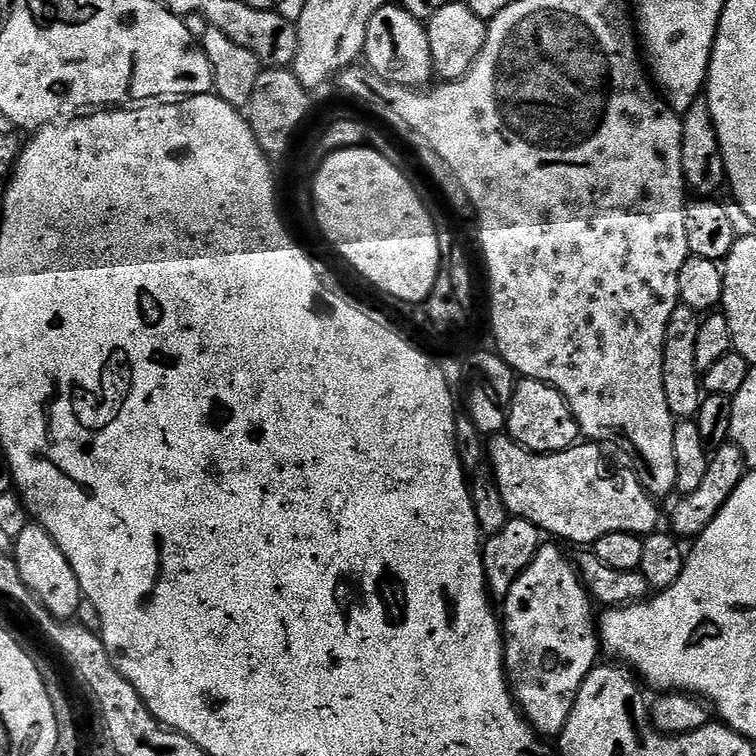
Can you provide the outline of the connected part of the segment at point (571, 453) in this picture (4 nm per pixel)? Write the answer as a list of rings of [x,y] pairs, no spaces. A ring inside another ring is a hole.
[[[507,434],[487,437],[486,460],[502,490],[502,502],[506,502],[509,517],[526,522],[534,522],[541,533],[550,535],[557,541],[569,540],[572,544],[592,546],[598,538],[606,534],[634,534],[645,537],[657,531],[660,512],[656,509],[657,501],[643,488],[635,472],[611,472],[604,461],[601,445],[591,442],[577,442],[573,448],[561,452],[542,454],[528,452],[521,444],[516,444]]]

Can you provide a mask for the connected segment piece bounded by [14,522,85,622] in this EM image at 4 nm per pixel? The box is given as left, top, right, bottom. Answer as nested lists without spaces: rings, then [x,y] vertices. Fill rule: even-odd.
[[[28,522],[28,525],[14,536],[14,559],[18,566],[18,574],[22,574],[22,582],[32,591],[36,601],[44,607],[55,620],[65,622],[75,617],[79,603],[84,599],[84,591],[80,589],[78,574],[74,574],[74,566],[66,562],[66,554],[46,534],[46,530],[40,524]]]

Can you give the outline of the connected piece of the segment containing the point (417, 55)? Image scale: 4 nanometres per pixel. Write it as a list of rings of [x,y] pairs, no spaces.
[[[392,2],[378,10],[374,18],[370,18],[370,26],[366,26],[363,59],[367,67],[378,74],[378,78],[398,86],[420,90],[431,85],[434,80],[427,27],[417,16]]]

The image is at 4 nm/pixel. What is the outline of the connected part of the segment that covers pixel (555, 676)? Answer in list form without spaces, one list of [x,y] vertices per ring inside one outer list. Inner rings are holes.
[[[556,542],[541,543],[538,554],[532,559],[530,566],[526,566],[526,570],[522,570],[518,582],[514,582],[514,586],[510,586],[510,594],[506,594],[506,598],[502,601],[502,608],[504,608],[504,616],[502,612],[504,675],[508,678],[508,690],[512,693],[512,698],[516,701],[516,706],[520,709],[524,719],[527,720],[533,730],[539,732],[545,738],[556,738],[563,732],[566,722],[570,718],[570,710],[578,698],[578,690],[582,690],[582,682],[586,682],[586,678],[592,673],[592,669],[597,667],[598,659],[596,660],[596,655],[601,655],[602,652],[598,635],[598,620],[595,615],[592,617],[594,601],[584,588],[584,583],[580,581],[580,574],[576,570],[575,563],[571,559],[568,561],[567,554],[559,547],[563,548]]]

